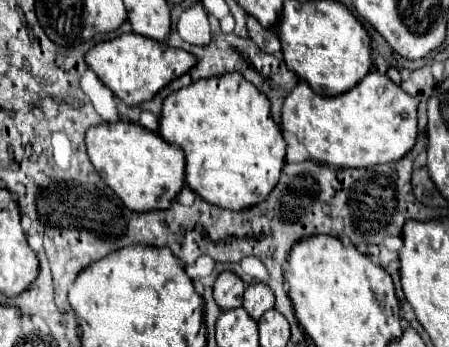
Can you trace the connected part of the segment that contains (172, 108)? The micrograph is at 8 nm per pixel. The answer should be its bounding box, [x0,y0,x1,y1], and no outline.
[160,73,286,211]

